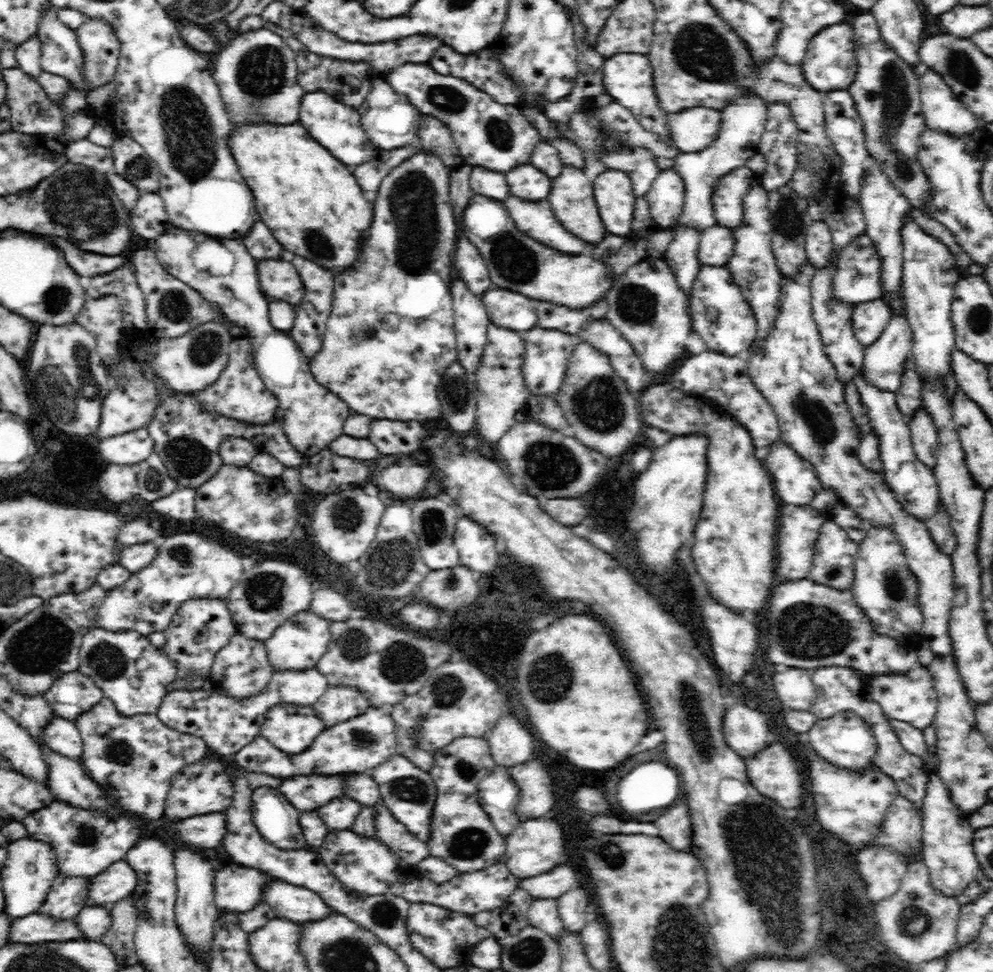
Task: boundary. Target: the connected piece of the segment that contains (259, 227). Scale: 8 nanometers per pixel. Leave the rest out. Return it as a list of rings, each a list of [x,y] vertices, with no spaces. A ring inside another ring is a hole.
[[[261,221],[250,226],[249,232],[240,242],[245,244],[250,256],[256,261],[268,260],[268,258],[283,260],[284,258],[284,261],[292,262],[294,258],[290,253],[284,252],[280,243],[272,237],[270,230]]]

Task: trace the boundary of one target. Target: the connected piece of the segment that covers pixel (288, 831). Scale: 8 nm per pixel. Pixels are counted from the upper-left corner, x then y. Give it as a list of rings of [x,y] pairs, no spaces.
[[[258,788],[252,793],[252,816],[257,831],[266,841],[278,849],[305,849],[302,829],[298,824],[298,812],[278,792],[278,788]]]

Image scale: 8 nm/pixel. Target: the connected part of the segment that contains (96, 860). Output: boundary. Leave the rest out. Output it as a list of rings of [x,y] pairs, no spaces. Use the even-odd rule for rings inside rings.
[[[53,801],[48,808],[31,812],[21,820],[21,823],[24,825],[26,837],[50,845],[50,849],[54,853],[54,866],[57,870],[57,876],[93,878],[104,872],[110,865],[126,858],[126,854],[132,849],[132,846],[136,846],[136,840],[138,840],[138,834],[140,834],[138,824],[134,820],[122,816],[118,810],[112,810],[112,818],[106,818],[106,816],[102,818],[100,813],[107,813],[107,810],[98,811],[98,809],[94,809],[92,811],[92,809],[72,808],[66,802]]]

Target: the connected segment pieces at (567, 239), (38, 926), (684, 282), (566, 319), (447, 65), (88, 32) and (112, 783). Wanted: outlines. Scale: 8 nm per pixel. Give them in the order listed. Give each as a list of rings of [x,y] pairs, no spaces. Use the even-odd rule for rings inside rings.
[[[516,196],[504,199],[505,207],[518,229],[542,245],[568,254],[582,254],[587,243],[560,224],[546,200],[528,202]]]
[[[32,913],[11,920],[8,927],[7,944],[34,944],[41,942],[62,942],[82,938],[79,930],[70,920],[48,918]]]
[[[678,226],[674,230],[674,236],[674,240],[666,248],[663,259],[672,269],[678,286],[681,286],[681,289],[685,292],[689,307],[689,298],[695,284],[694,280],[696,280],[701,268],[696,254],[700,242],[700,233],[686,229],[686,226]]]
[[[600,298],[579,309],[562,308],[562,305],[556,303],[536,301],[535,307],[538,327],[559,330],[575,336],[586,321],[604,319],[606,301]]]
[[[442,46],[428,62],[440,74],[468,80],[470,84],[474,84],[478,90],[486,92],[500,104],[518,104],[521,101],[521,90],[508,76],[505,74],[502,76],[500,64],[490,58],[494,58],[494,54],[486,50],[462,56],[452,48]]]
[[[90,18],[75,31],[84,56],[84,83],[90,90],[110,84],[120,56],[120,39],[104,19]]]
[[[104,699],[76,721],[82,738],[81,764],[103,792],[142,822],[162,816],[170,782],[184,764],[204,759],[208,746],[202,738],[170,729],[154,715],[123,716],[114,702]]]

